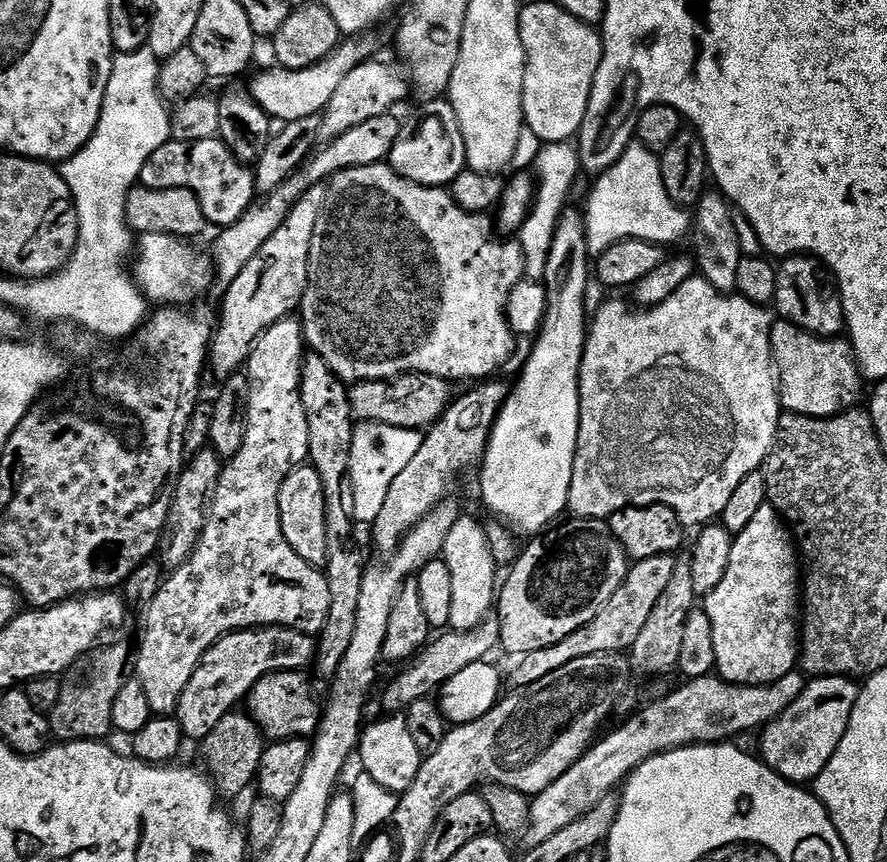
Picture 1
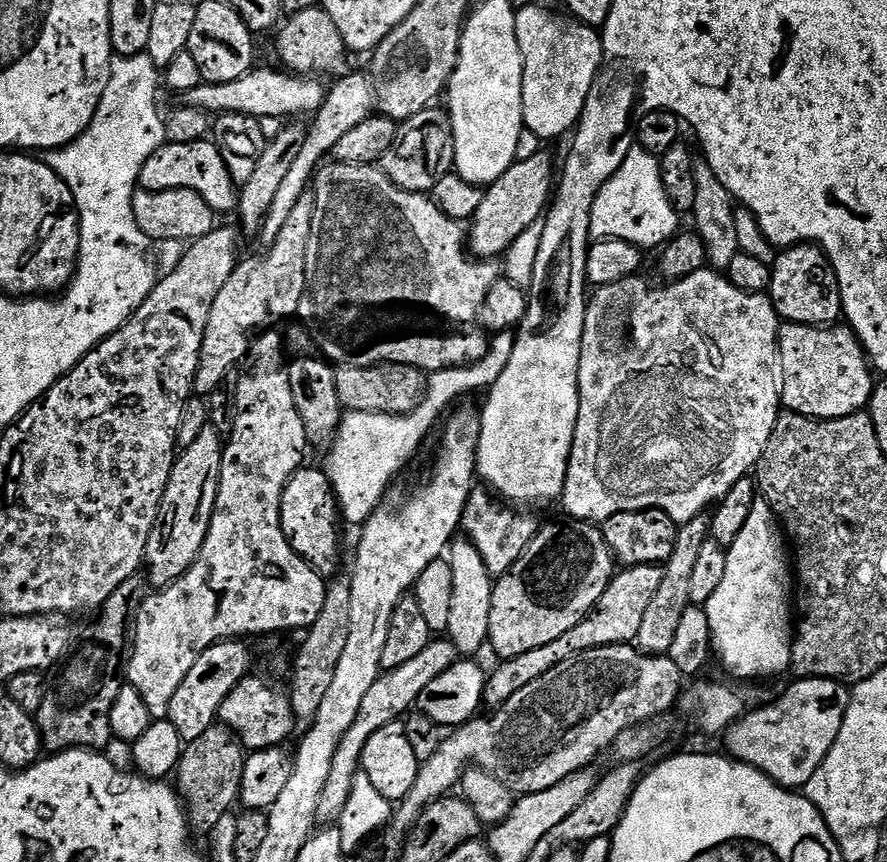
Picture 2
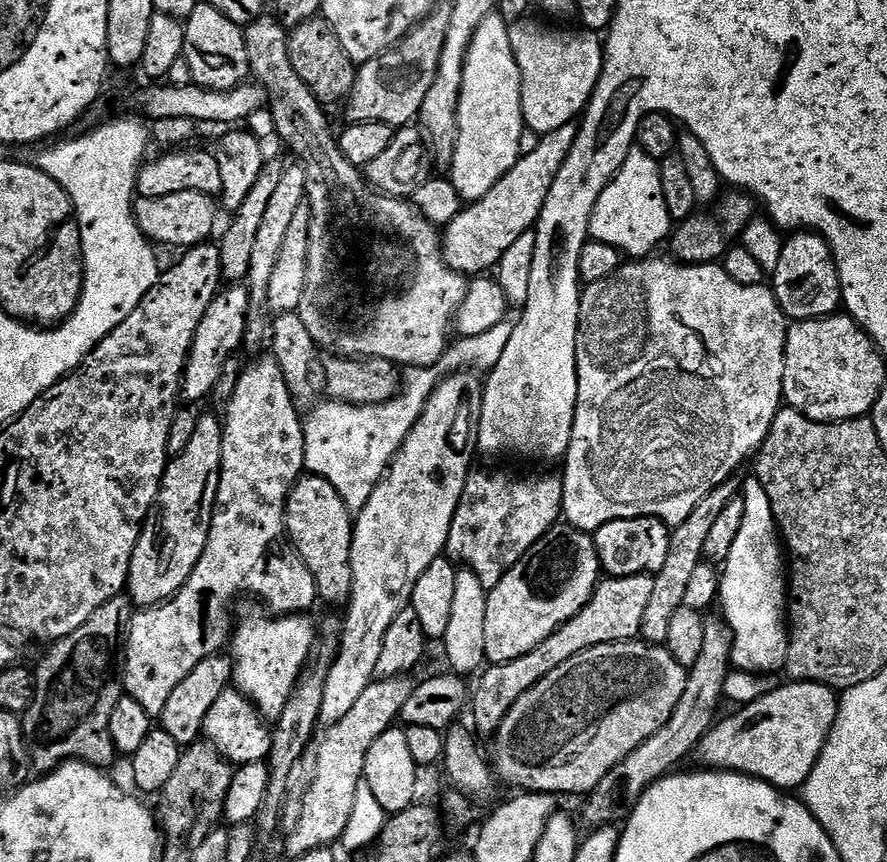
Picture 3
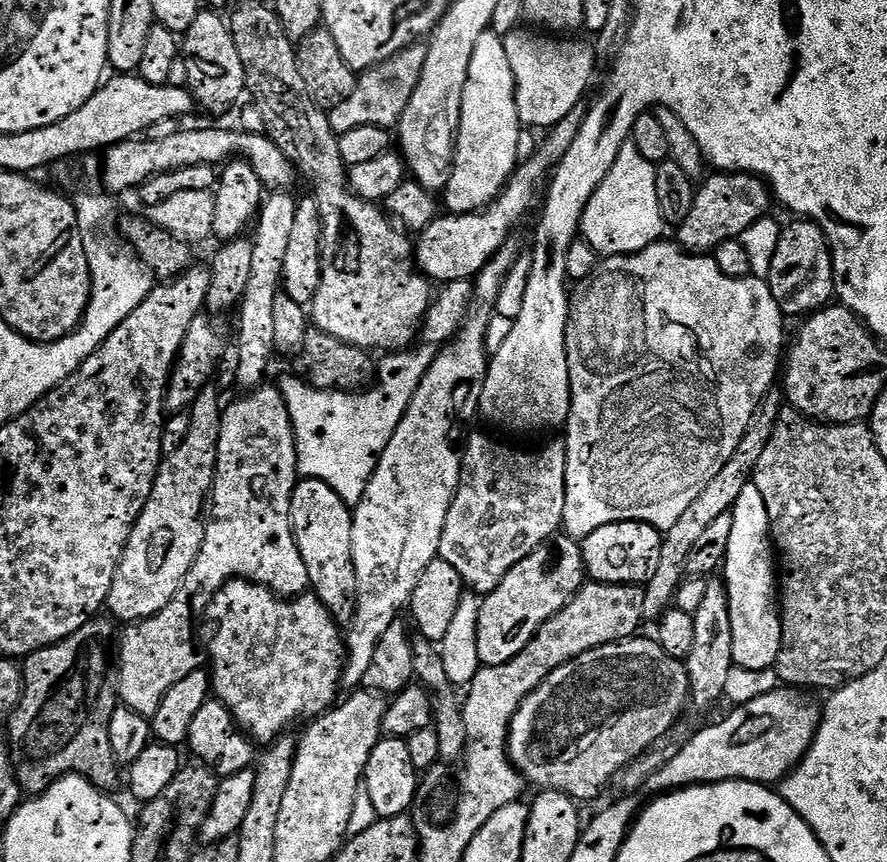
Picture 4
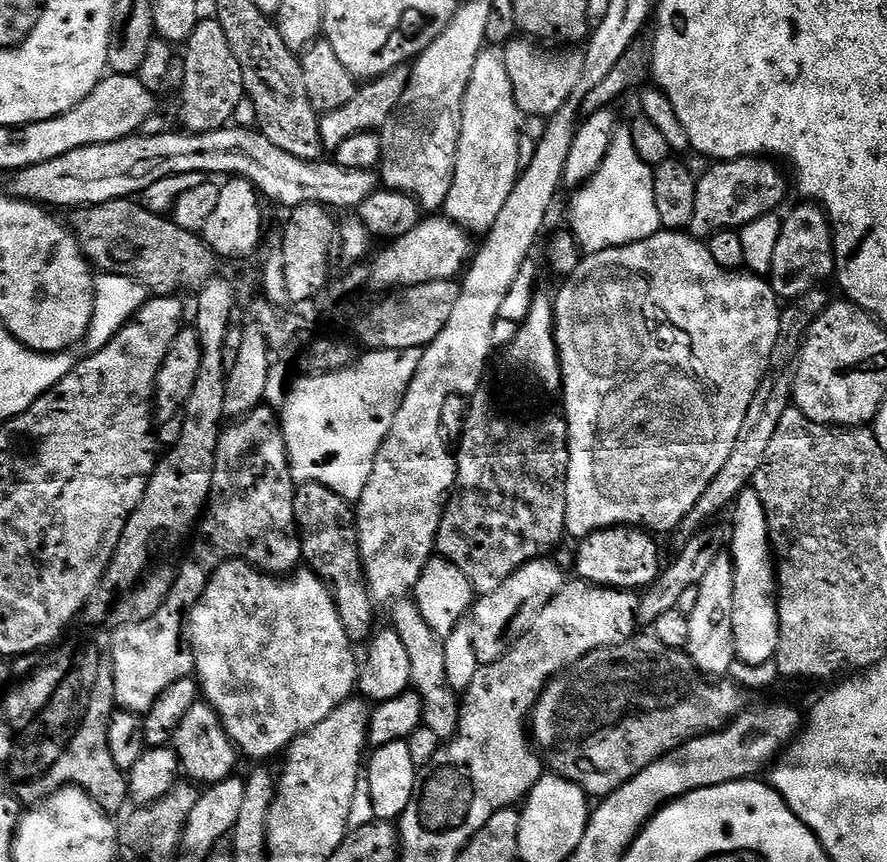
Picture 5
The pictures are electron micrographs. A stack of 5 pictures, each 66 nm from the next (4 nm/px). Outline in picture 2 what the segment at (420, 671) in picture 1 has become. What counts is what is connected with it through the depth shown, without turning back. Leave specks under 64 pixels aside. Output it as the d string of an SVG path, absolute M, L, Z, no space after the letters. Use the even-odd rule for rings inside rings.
M433 639L432 643L426 646L426 650L422 650L422 654L414 657L414 662L406 662L406 666L398 666L394 670L384 672L376 679L374 686L370 686L370 691L366 694L365 701L362 702L362 710L358 710L358 718L354 726L350 726L350 730L344 735L334 754L330 778L326 778L326 790L322 790L320 799L319 819L321 821L335 821L340 812L344 810L347 799L350 798L355 773L358 771L360 755L366 742L370 742L370 734L374 734L374 730L382 730L382 726L397 723L405 714L411 713L420 695L426 690L426 686L430 686L430 682L434 682L438 674L450 670L457 663L459 656L451 640Z

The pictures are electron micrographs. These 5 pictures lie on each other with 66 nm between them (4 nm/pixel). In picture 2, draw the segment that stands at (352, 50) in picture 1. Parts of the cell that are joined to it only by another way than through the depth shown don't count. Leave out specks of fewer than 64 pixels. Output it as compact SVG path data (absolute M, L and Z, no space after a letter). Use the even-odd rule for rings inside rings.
M253 67L242 78L234 78L221 84L201 82L194 90L183 93L182 104L185 108L201 108L209 114L232 113L257 118L264 116L296 116L299 112L315 114L323 105L325 85L316 78L297 78L287 71L271 72L268 68Z

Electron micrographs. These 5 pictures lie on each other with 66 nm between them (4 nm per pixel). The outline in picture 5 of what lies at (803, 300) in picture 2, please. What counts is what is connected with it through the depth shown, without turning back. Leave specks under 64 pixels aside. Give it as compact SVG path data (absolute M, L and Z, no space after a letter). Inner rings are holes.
M800 202L789 216L783 217L781 233L775 247L770 283L781 301L791 302L821 287L828 275L836 272L836 248L832 245L832 221L828 213L815 202Z

